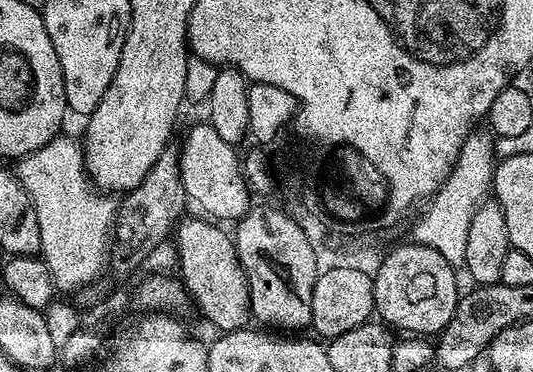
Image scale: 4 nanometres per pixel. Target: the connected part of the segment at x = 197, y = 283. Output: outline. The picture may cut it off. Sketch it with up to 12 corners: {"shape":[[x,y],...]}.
{"shape":[[176,225],[179,279],[218,333],[250,323],[234,237]]}

